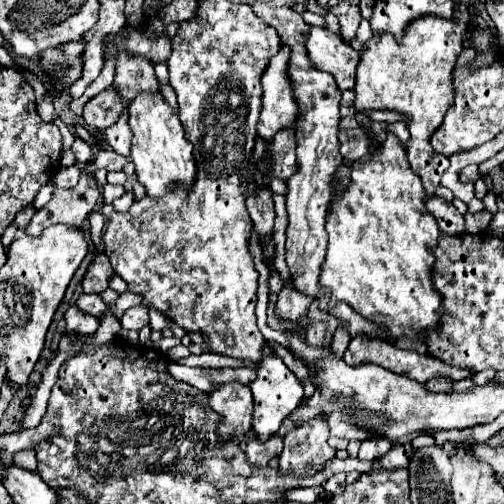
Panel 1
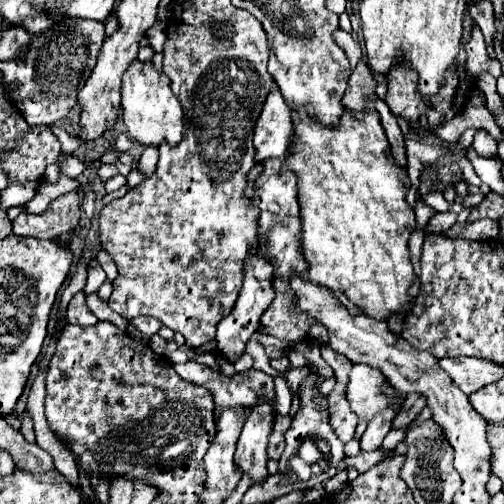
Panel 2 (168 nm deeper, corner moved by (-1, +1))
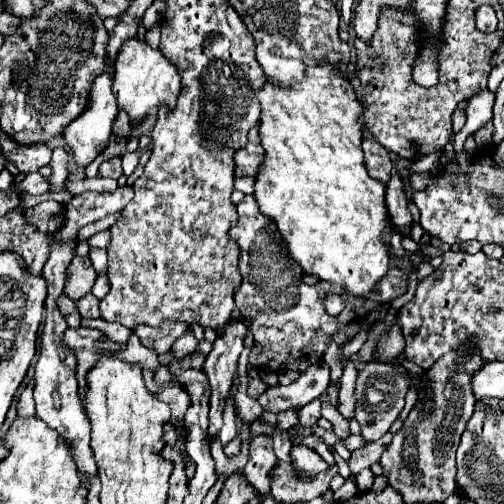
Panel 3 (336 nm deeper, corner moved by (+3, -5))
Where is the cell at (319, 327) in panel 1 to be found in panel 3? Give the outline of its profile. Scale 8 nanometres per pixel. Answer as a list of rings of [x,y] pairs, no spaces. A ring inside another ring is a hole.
[[[298,443],[298,445],[292,445],[292,451],[290,451],[290,457],[292,457],[292,465],[296,469],[296,477],[300,477],[298,473],[300,471],[308,471],[312,475],[320,475],[324,471],[328,471],[328,463],[310,447],[306,447],[304,443]]]

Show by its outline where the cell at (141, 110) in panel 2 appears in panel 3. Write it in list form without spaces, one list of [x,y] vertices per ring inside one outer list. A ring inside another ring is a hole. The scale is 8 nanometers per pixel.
[[[130,39],[120,49],[114,61],[114,85],[112,93],[118,101],[118,107],[128,113],[130,119],[146,119],[150,113],[156,113],[162,105],[170,111],[176,107],[176,97],[180,91],[180,75],[178,71],[164,59],[160,51],[150,49],[146,43],[138,39]]]

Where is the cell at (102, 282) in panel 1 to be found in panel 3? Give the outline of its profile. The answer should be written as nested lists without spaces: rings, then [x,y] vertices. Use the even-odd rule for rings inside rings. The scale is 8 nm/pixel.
[[[74,257],[70,267],[68,267],[64,295],[78,301],[86,293],[92,291],[94,283],[96,283],[96,271],[92,267],[92,261],[88,257]]]

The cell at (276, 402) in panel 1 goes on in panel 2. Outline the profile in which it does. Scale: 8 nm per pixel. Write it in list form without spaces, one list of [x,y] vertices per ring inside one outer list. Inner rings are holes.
[[[260,399],[258,405],[252,407],[252,415],[246,419],[238,441],[236,467],[240,467],[240,473],[248,475],[254,485],[264,483],[264,479],[268,477],[266,445],[272,431],[272,419],[272,405]]]

